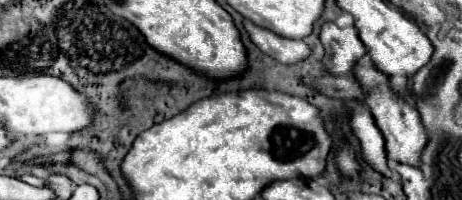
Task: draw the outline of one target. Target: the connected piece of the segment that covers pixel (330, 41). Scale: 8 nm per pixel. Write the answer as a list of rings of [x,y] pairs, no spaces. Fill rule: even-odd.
[[[326,22],[322,24],[320,40],[326,50],[322,64],[330,76],[348,74],[366,54],[366,48],[354,28],[338,28],[336,24]]]

